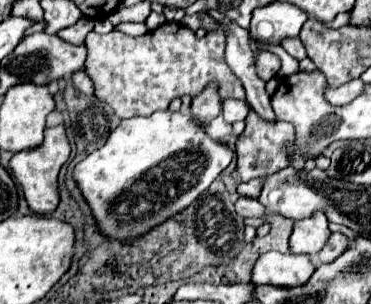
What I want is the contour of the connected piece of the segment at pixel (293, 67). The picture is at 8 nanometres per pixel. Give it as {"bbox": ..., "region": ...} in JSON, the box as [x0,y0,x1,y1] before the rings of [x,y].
{"bbox":[257,44,299,78],"region":[[[257,44],[257,48],[265,48],[265,50],[271,50],[273,54],[276,54],[281,61],[281,67],[278,72],[278,76],[281,78],[287,78],[292,74],[299,71],[299,62],[289,55],[281,45],[266,45]]]}

